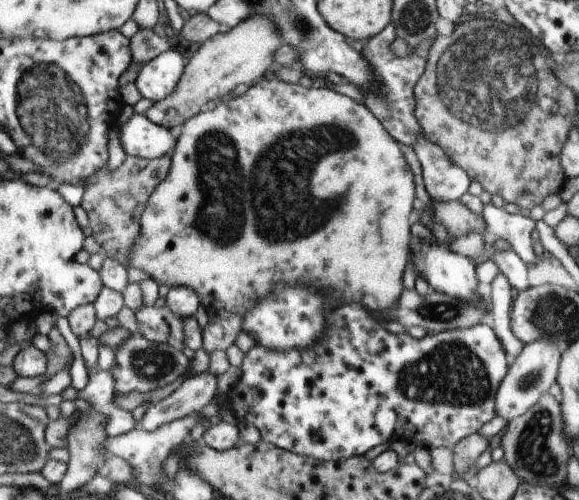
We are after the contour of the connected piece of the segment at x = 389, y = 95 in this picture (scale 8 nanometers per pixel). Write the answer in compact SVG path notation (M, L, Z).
M387 24L382 31L378 32L370 39L367 39L362 44L362 50L360 56L364 57L364 62L368 64L370 72L372 72L372 78L376 82L380 82L380 92L378 94L372 94L370 92L370 86L368 86L368 92L362 92L358 90L362 96L363 105L372 112L372 116L382 124L384 130L394 138L398 140L402 146L412 148L414 140L418 136L422 136L422 128L420 128L416 118L414 118L414 96L413 88L416 84L416 80L420 78L420 74L424 72L426 68L426 60L418 57L412 50L403 57L397 57L390 51L390 44L396 38L395 28L393 24Z

